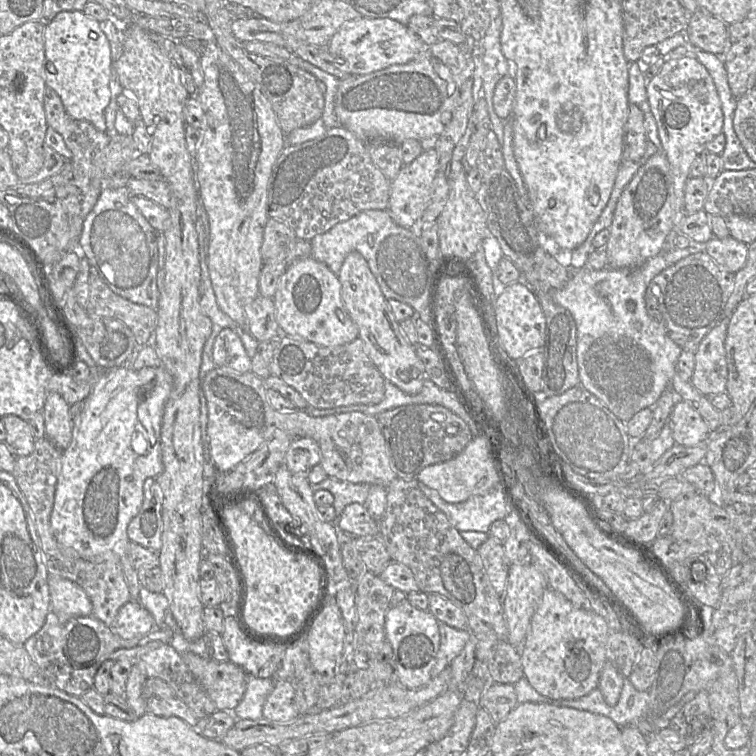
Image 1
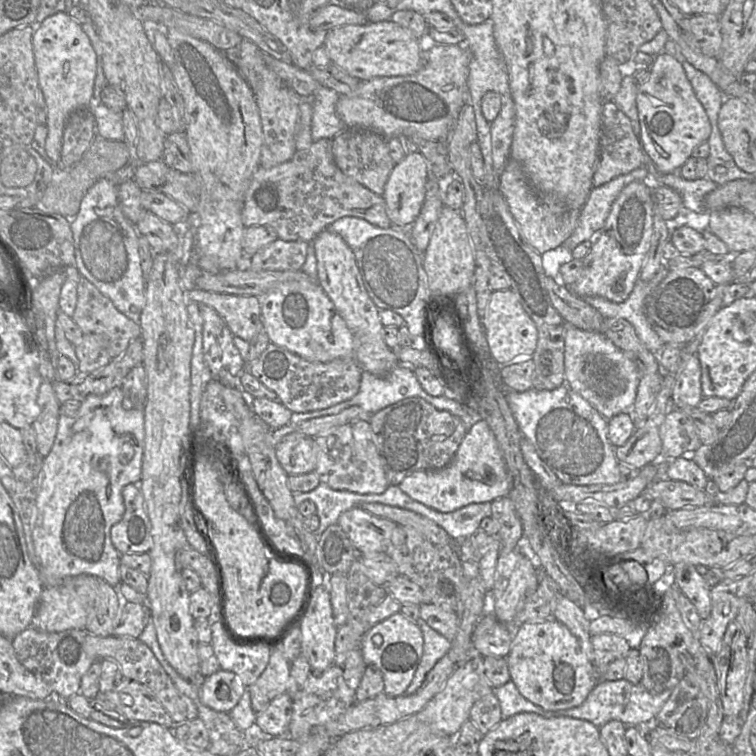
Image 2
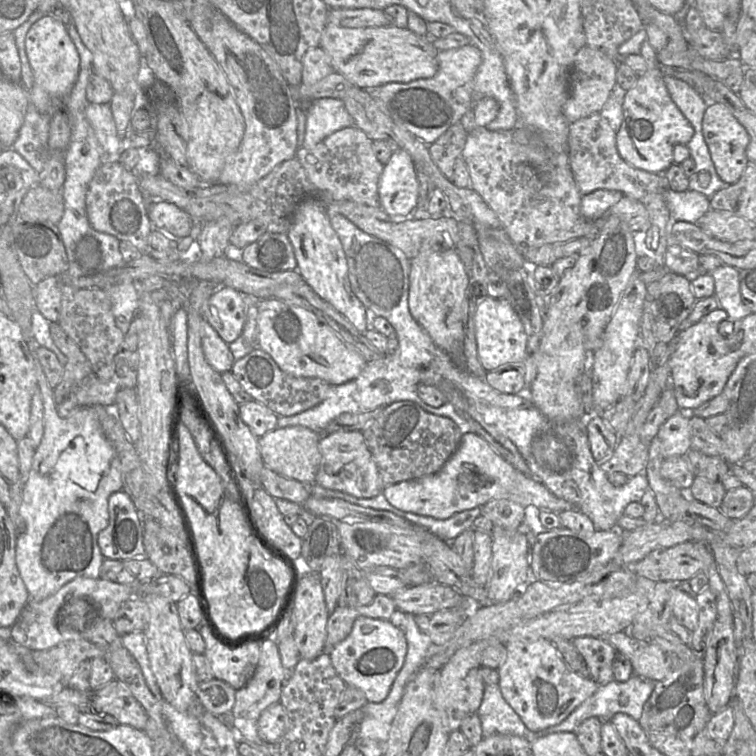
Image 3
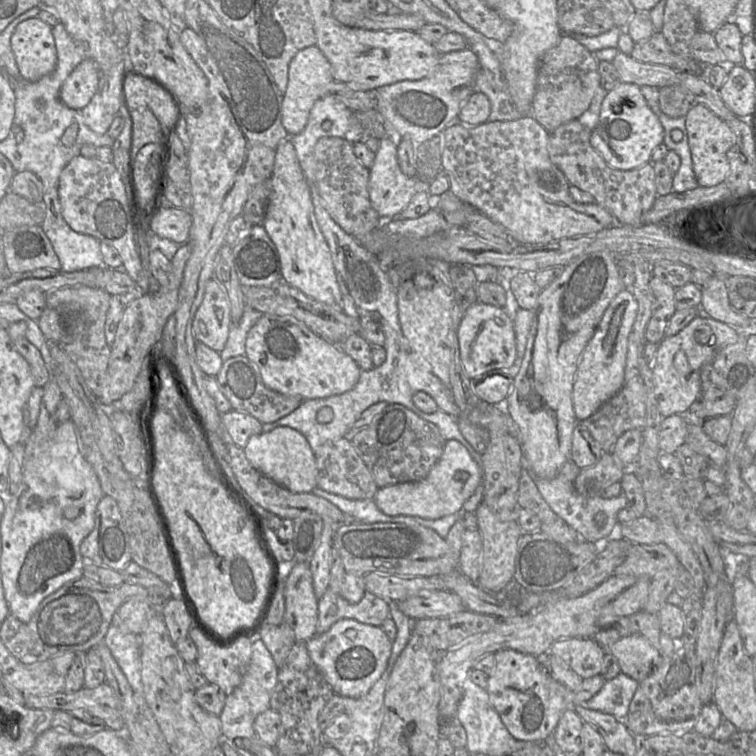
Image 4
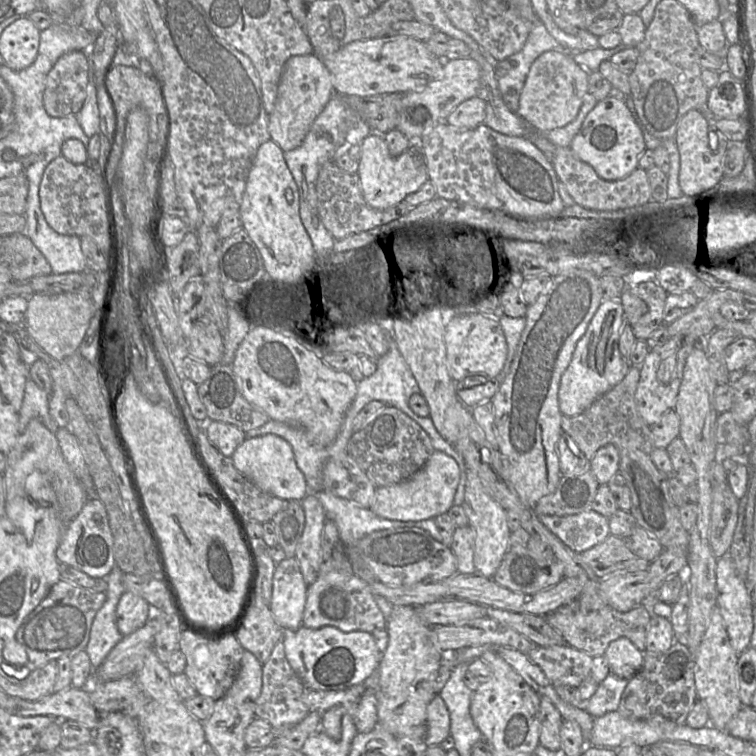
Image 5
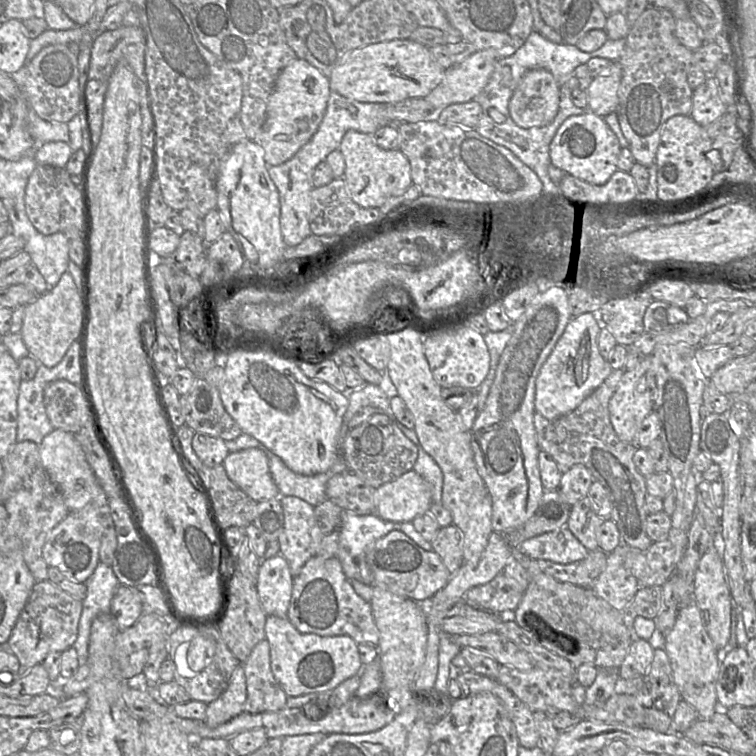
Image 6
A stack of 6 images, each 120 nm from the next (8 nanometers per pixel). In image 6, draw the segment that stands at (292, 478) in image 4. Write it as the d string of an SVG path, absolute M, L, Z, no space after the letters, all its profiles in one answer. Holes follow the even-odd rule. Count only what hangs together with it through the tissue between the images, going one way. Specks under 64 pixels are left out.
M249 448L229 453L222 466L228 478L256 502L279 499L280 494L270 471L266 453Z

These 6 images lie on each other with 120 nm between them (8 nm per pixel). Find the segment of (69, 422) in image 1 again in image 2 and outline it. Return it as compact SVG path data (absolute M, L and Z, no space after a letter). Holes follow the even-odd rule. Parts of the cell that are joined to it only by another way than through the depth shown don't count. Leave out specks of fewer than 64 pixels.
M43 381L40 385L37 404L40 412L31 427L36 435L37 452L45 457L50 452L55 440L61 405L52 390L50 381Z

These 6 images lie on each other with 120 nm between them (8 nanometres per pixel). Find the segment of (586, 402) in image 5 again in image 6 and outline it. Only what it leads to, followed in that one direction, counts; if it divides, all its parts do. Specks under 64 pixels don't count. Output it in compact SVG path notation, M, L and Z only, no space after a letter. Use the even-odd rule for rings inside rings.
M591 312L573 317L536 380L535 411L554 420L574 411L614 370L601 355L598 336L602 326Z

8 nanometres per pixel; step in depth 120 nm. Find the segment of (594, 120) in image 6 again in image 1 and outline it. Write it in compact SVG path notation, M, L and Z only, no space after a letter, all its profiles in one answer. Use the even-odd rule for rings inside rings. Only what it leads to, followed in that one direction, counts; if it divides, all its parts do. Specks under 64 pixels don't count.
M683 57L664 63L661 71L646 85L647 99L657 124L661 150L666 154L676 174L689 177L689 170L696 159L716 136L723 134L724 115L714 81L708 70L695 58Z

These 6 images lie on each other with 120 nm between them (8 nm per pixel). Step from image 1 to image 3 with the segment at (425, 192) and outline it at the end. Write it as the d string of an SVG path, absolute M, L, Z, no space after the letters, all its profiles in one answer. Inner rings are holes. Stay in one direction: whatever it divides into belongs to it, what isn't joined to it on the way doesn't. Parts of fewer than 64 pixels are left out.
M395 150L378 183L379 206L392 218L406 218L418 203L417 169L406 151Z

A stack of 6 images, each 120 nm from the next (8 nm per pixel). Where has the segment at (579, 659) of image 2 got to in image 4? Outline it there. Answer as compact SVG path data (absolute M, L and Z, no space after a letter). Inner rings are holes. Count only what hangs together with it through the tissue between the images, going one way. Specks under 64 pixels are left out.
M505 649L494 653L495 665L488 674L486 690L489 700L509 733L517 740L540 742L554 732L563 712L584 704L604 685L605 679L595 675L584 679L576 691L571 691L555 680L547 667L546 659Z

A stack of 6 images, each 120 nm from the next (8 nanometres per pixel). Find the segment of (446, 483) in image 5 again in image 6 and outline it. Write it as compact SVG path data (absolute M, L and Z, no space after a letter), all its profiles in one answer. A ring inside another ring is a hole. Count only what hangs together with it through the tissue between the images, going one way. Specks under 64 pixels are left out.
M412 469L376 489L374 513L380 518L392 522L411 522L416 516L427 513L432 503L430 484Z

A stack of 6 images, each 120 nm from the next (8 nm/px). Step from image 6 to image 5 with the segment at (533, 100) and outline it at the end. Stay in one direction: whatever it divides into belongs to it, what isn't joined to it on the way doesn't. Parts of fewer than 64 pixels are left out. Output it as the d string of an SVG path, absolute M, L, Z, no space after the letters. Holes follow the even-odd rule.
M551 50L541 54L530 67L519 98L518 116L533 130L547 133L572 122L588 91L589 72L573 58L574 52Z

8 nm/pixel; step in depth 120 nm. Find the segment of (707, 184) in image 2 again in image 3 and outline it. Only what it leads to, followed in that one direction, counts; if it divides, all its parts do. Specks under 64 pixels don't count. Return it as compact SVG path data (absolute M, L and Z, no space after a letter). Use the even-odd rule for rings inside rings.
M665 189L664 201L675 220L697 222L710 209L710 197L692 190L676 192Z

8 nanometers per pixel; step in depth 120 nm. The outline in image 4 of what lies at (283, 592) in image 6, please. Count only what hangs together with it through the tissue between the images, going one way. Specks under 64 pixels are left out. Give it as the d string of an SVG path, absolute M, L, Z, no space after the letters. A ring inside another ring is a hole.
M297 562L285 580L284 623L294 632L296 642L307 642L317 635L318 598L308 563Z

